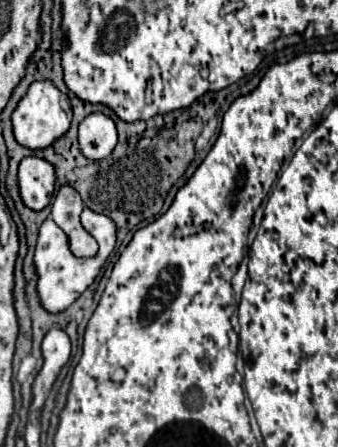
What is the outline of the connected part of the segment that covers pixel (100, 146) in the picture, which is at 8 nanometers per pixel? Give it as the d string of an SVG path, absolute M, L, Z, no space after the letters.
M104 113L88 115L78 129L80 151L88 159L106 159L116 147L118 131L114 121Z

